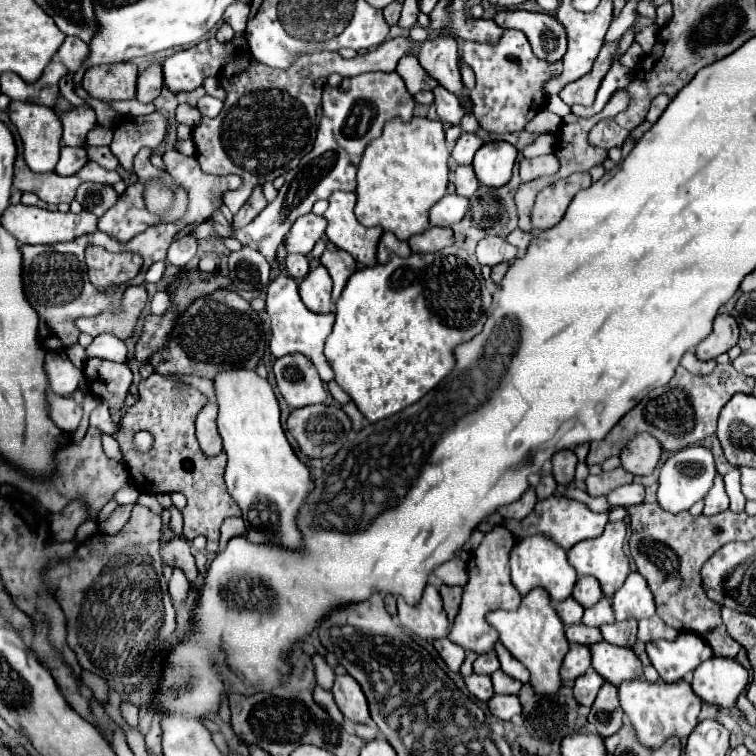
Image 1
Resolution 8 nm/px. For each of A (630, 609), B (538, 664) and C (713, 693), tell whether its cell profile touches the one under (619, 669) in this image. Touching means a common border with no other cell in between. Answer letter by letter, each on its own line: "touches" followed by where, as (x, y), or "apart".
A: apart
B: apart
C: apart

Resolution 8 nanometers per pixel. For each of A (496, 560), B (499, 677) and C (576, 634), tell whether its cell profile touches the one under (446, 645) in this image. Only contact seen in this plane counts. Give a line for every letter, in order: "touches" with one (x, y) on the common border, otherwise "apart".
A: touches (456, 643)
B: apart
C: apart

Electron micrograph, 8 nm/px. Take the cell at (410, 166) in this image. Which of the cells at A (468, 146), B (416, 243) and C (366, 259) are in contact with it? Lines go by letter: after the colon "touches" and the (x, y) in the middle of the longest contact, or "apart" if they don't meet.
A: touches (450, 152)
B: touches (419, 232)
C: touches (359, 220)

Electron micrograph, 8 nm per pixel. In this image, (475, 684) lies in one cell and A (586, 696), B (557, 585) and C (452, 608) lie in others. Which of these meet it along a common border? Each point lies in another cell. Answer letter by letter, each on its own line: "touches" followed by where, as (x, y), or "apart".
A: apart
B: apart
C: apart

